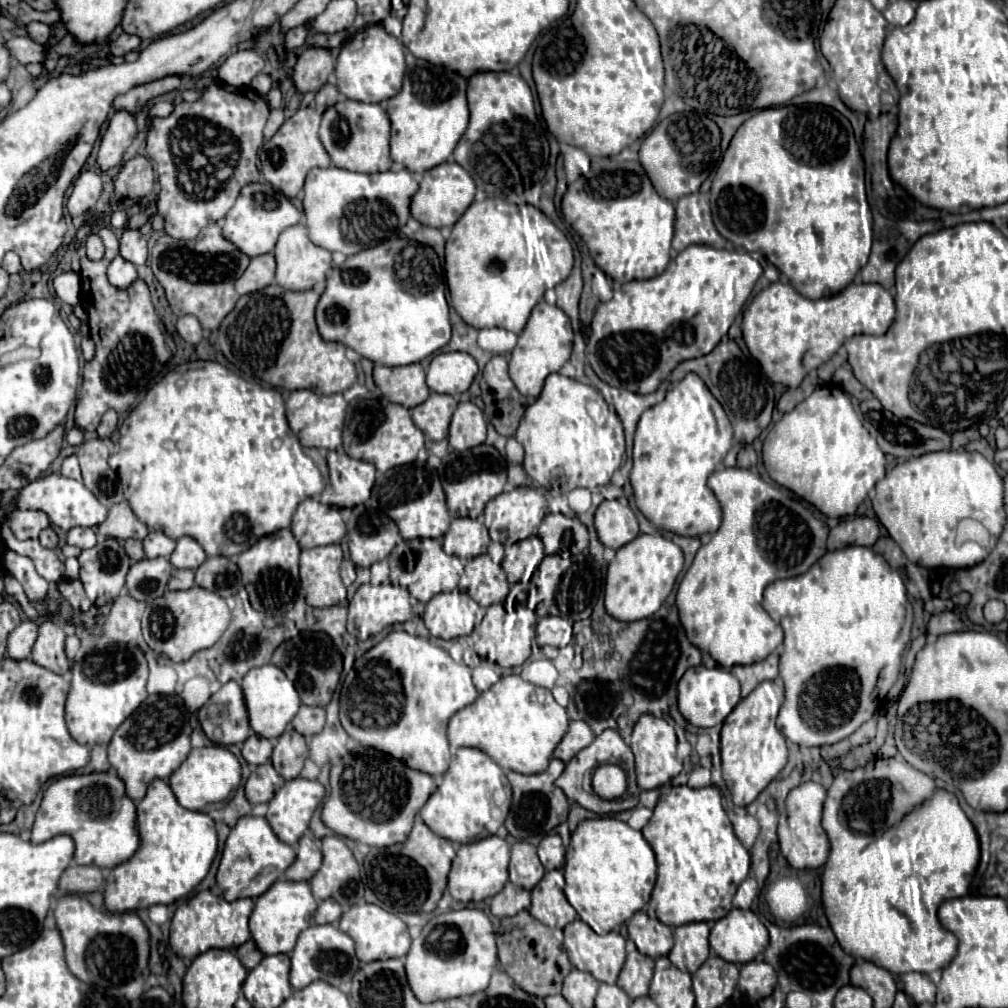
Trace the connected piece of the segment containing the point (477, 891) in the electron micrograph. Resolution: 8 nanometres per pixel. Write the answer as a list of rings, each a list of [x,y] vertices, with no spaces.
[[[488,836],[484,840],[472,842],[472,844],[456,846],[452,843],[452,848],[454,848],[456,854],[452,858],[452,870],[450,870],[450,876],[448,876],[448,890],[458,902],[480,902],[484,898],[496,896],[496,892],[500,892],[504,888],[504,884],[508,882],[508,860],[510,860],[510,846],[504,838]]]

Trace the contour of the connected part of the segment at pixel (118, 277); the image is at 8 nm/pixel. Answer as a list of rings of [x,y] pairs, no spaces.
[[[116,256],[110,262],[110,266],[108,266],[108,280],[110,280],[110,284],[114,284],[118,288],[126,288],[136,278],[138,278],[136,266],[134,264],[128,264],[128,260],[124,260],[122,256]]]

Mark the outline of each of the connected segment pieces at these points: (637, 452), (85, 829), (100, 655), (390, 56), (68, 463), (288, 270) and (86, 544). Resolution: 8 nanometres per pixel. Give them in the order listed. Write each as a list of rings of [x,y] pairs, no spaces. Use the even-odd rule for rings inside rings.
[[[692,372],[684,376],[684,380],[680,380],[676,386],[672,386],[660,404],[648,408],[648,412],[640,416],[633,442],[630,483],[638,510],[648,518],[652,526],[658,530],[666,528],[678,536],[702,536],[714,534],[718,530],[722,522],[722,510],[706,480],[733,446],[732,431],[722,405],[706,388],[702,378]]]
[[[114,768],[106,772],[64,776],[46,788],[32,826],[32,842],[40,844],[58,834],[72,836],[76,844],[76,864],[114,868],[138,850],[140,834],[136,828],[136,804],[126,796],[124,782]]]
[[[110,646],[78,656],[72,666],[72,688],[66,700],[66,722],[72,738],[84,746],[108,746],[116,728],[146,700],[148,664],[138,648]]]
[[[380,24],[368,26],[358,32],[348,44],[344,44],[338,62],[336,62],[336,78],[338,90],[342,96],[358,102],[382,102],[402,88],[406,62],[402,52],[402,42],[388,34]]]
[[[68,456],[68,458],[62,462],[62,476],[74,478],[74,480],[82,480],[82,478],[80,478],[78,458],[76,458],[76,456]]]
[[[296,224],[292,228],[286,228],[280,234],[280,240],[276,242],[276,282],[284,290],[310,290],[316,282],[322,282],[326,278],[326,272],[332,264],[332,256],[328,250],[312,244],[308,238],[308,232],[302,224]]]
[[[72,528],[68,532],[68,544],[78,548],[92,548],[96,544],[96,532],[92,528]]]

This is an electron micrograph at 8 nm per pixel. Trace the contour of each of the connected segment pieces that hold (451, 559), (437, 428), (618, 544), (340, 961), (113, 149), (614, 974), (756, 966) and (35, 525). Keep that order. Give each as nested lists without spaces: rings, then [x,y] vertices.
[[[412,540],[410,546],[416,560],[416,582],[410,584],[408,590],[416,600],[428,602],[432,596],[440,592],[452,592],[458,586],[460,576],[464,572],[464,564],[458,556],[448,556],[442,550],[440,540]]]
[[[432,392],[424,404],[412,408],[412,420],[428,440],[438,442],[448,436],[448,424],[456,406],[456,398]]]
[[[604,500],[596,510],[594,526],[600,542],[612,550],[622,548],[638,536],[638,520],[622,500]]]
[[[334,924],[324,926],[310,926],[300,936],[290,954],[292,970],[290,970],[290,984],[294,988],[306,988],[314,980],[324,980],[332,986],[340,986],[342,982],[350,982],[356,970],[360,968],[360,960],[354,954],[354,940],[340,932]]]
[[[124,110],[114,112],[114,116],[108,122],[108,130],[102,136],[100,150],[98,150],[98,166],[100,170],[110,170],[122,162],[122,156],[126,148],[132,144],[136,136],[136,118]]]
[[[574,920],[572,924],[568,924],[564,928],[564,950],[568,952],[568,958],[570,962],[582,970],[582,972],[590,972],[596,980],[600,982],[606,982],[606,984],[616,984],[618,980],[618,974],[624,966],[624,960],[626,960],[626,940],[622,938],[619,929],[622,925],[617,926],[604,934],[604,936],[598,936],[588,924],[584,924],[582,920]]]
[[[752,960],[740,968],[738,990],[752,1000],[762,1000],[772,994],[776,986],[776,972],[764,960]]]
[[[14,510],[8,514],[8,526],[18,540],[28,540],[38,538],[38,534],[50,526],[50,520],[44,512]]]

